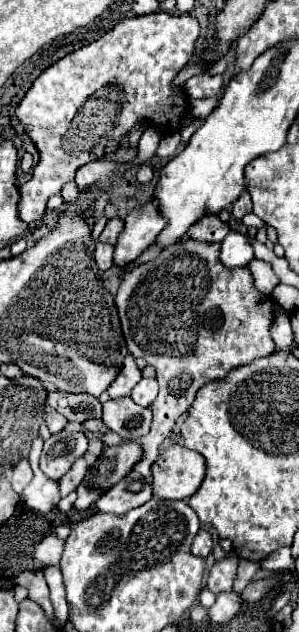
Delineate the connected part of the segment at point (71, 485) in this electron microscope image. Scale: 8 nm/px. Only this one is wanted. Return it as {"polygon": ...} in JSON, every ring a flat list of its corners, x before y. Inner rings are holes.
{"polygon":[[81,457,81,459,77,459,75,463,73,463,73,467,59,479,59,487,61,487,61,497,65,497,65,495,69,495,71,491,75,491,79,485,81,485,81,481,83,481,83,477,85,477,85,473,87,473,87,463,85,463,85,459]]}

